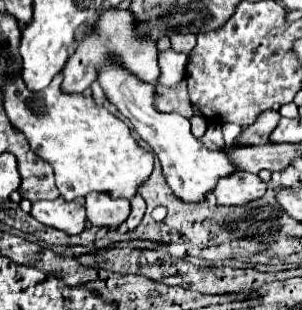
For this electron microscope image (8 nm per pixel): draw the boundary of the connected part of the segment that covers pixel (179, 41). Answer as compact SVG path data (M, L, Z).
M187 33L187 35L173 35L171 37L171 47L181 51L181 53L189 53L195 45L195 35Z

